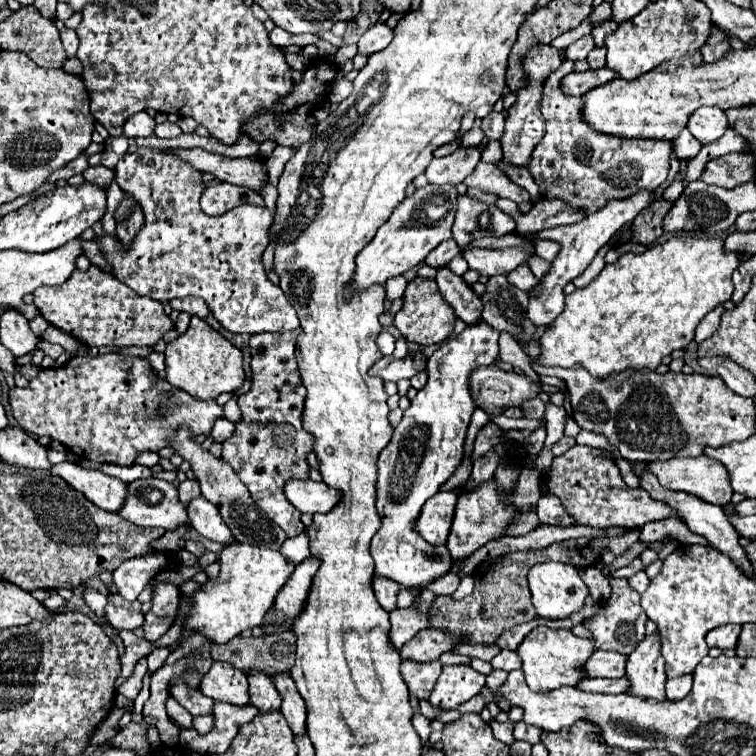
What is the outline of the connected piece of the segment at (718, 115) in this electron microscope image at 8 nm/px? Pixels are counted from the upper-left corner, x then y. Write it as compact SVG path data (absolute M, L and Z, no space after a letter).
M698 108L690 120L688 120L688 126L686 126L692 136L700 142L700 144L712 144L716 142L728 128L728 120L726 120L726 114L722 110L716 110L714 108Z

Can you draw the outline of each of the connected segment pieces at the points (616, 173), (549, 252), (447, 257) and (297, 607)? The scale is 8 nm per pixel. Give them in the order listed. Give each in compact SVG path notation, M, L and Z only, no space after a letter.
M565 59L562 66L546 78L542 90L540 112L546 120L546 134L534 148L530 162L530 174L540 186L542 198L560 198L592 214L612 198L628 198L642 188L656 190L662 186L670 172L672 142L642 138L622 140L590 128L580 118L584 100L560 90L560 80L574 68L575 62Z
M536 238L536 240L534 240L534 250L536 250L536 254L538 254L540 258L552 262L552 260L556 258L558 250L560 250L560 244L554 242L554 240L538 240L538 238Z
M448 240L448 242L442 242L440 246L436 246L436 250L432 250L432 254L428 254L428 258L424 262L432 268L444 268L456 254L460 254L458 244L454 240Z
M308 558L302 564L298 564L290 580L286 582L284 590L280 590L280 594L276 596L272 612L284 612L290 620L294 620L296 614L300 614L300 610L304 608L304 598L308 596L316 566L318 562L314 558Z

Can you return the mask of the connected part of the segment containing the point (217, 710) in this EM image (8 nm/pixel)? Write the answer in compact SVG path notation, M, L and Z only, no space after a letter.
M214 702L212 714L214 714L214 728L204 736L200 736L194 729L179 729L179 743L184 748L190 748L192 752L198 754L226 752L226 748L238 734L240 726L250 722L258 714L258 710L252 704L232 706L226 702Z

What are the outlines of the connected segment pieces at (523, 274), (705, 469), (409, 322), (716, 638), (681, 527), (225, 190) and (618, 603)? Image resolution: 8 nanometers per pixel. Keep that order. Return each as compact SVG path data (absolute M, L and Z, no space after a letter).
M520 266L520 268L516 268L516 270L510 272L506 278L508 278L510 284L514 284L516 288L520 288L520 290L524 290L524 292L530 292L532 286L538 284L538 280L534 278L534 274L530 272L528 266Z
M704 454L696 456L696 458L672 458L668 462L654 462L654 464L632 464L632 470L634 470L634 474L640 474L640 470L652 470L664 488L684 490L684 492L694 494L694 496L702 498L704 502L716 504L716 506L728 504L734 494L734 490L730 486L728 470L724 466L720 466L718 460L704 456Z
M416 278L414 282L408 284L404 294L404 306L394 318L394 326L400 330L400 334L420 346L430 346L446 340L454 330L454 322L456 322L454 310L444 302L436 282L422 278Z
M720 626L720 628L716 628L716 630L710 630L710 632L706 634L706 644L708 644L708 648L720 648L720 650L734 648L736 642L738 642L740 628L742 628L742 626Z
M666 518L666 520L658 520L658 522L648 522L648 526L640 528L640 542L644 544L652 544L652 542L660 542L664 538L674 538L680 544L700 544L706 548L712 548L708 540L704 540L702 536L694 534L688 530L688 526L676 518Z
M222 182L208 186L200 198L200 204L208 216L222 216L240 204L264 206L264 200L254 190L244 190L242 186L232 186Z
M612 578L610 588L610 598L600 604L598 612L590 620L584 620L584 626L592 632L598 650L614 650L628 656L640 644L640 640L644 640L644 626L648 616L640 606L640 594L628 586L626 578Z

